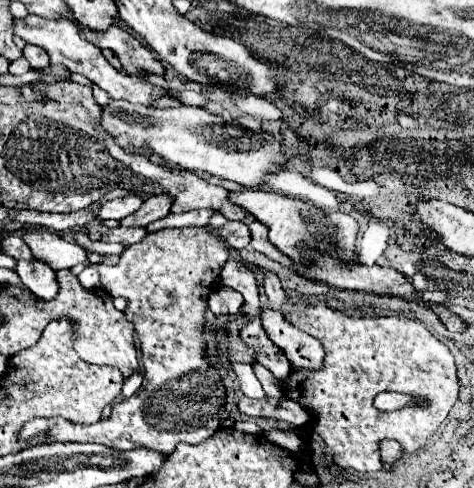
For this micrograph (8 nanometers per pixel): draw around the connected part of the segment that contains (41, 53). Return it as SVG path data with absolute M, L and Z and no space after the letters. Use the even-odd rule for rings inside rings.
M27 44L23 49L24 57L31 63L31 67L47 67L49 65L49 55L41 47Z

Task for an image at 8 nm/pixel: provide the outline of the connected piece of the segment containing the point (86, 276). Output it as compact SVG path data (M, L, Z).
M97 265L87 267L81 271L79 281L83 283L83 287L99 287L99 275L97 275Z

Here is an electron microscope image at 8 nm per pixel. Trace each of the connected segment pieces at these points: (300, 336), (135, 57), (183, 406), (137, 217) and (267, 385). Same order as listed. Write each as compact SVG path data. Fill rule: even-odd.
M265 309L263 311L263 329L267 331L269 339L283 349L285 357L293 367L319 371L323 367L325 349L319 339L307 335L305 331L291 325L281 313Z
M111 25L105 33L89 31L85 27L79 27L79 31L91 43L103 45L103 47L109 47L111 51L115 51L115 55L119 57L119 61L127 73L149 71L149 73L163 75L163 65L153 57L153 51L147 45L143 45L141 39L137 39L123 27Z
M179 227L179 229L161 229L149 233L135 245L129 245L127 251L121 255L119 263L109 267L99 263L101 275L101 289L111 297L127 299L125 319L135 325L135 331L141 341L141 361L143 361L143 383L135 395L123 399L113 405L113 413L105 421L97 421L93 425L79 425L71 423L63 417L51 419L33 419L27 421L19 429L19 441L27 443L37 435L47 435L45 441L37 443L55 443L55 441L69 441L69 443L99 443L107 445L117 451L129 451L137 447L149 447L153 451L161 451L169 455L177 443L201 443L209 439L221 423L221 411L225 405L225 385L215 367L205 361L205 311L207 311L207 297L221 287L219 273L229 259L229 247L223 239L219 239L211 229L197 229L197 227Z
M153 195L149 199L145 199L145 203L141 205L141 209L137 213L133 213L129 217L129 221L125 219L123 225L131 225L131 227L147 227L149 223L163 219L169 215L171 205L173 205L173 197L171 195Z
M253 363L253 371L255 371L257 379L261 381L263 391L265 391L269 397L273 397L273 385L275 385L275 377L273 377L273 373L271 373L267 367L263 367L261 363Z

